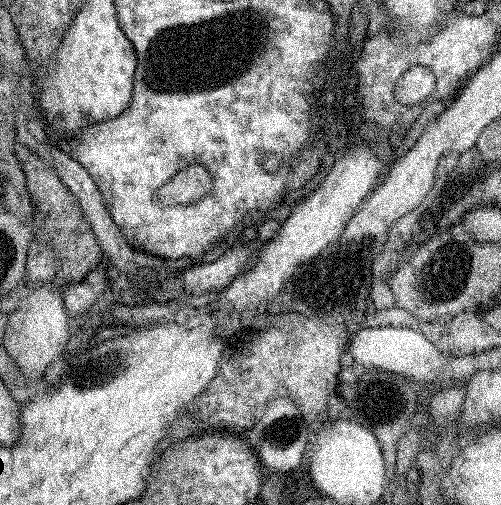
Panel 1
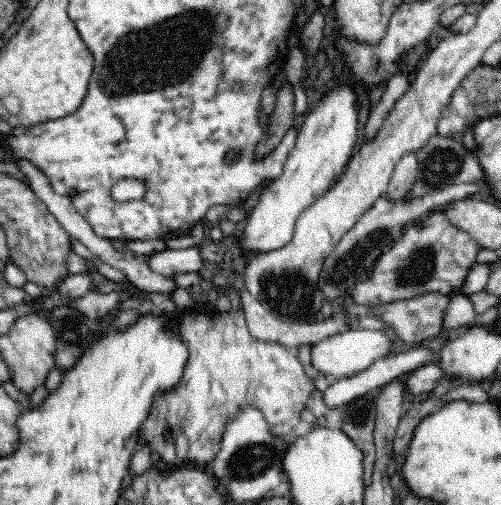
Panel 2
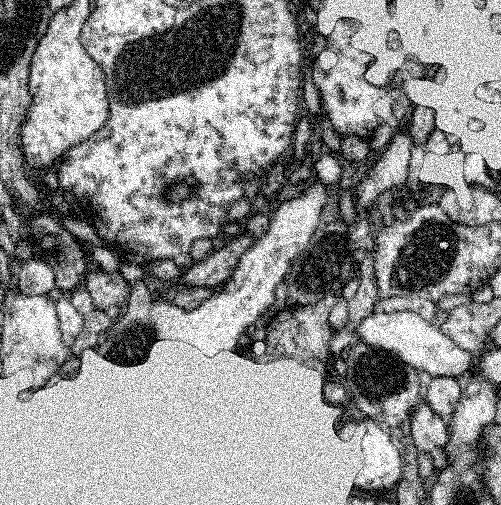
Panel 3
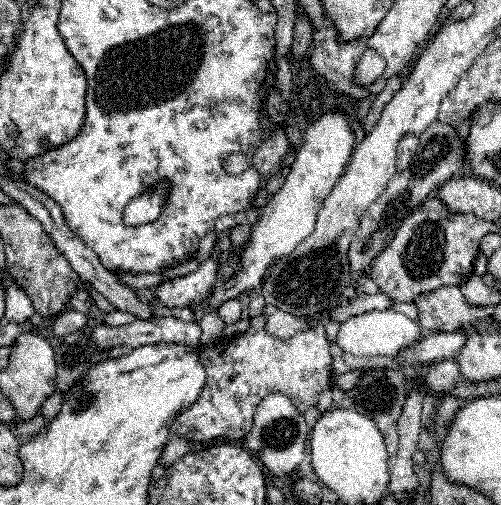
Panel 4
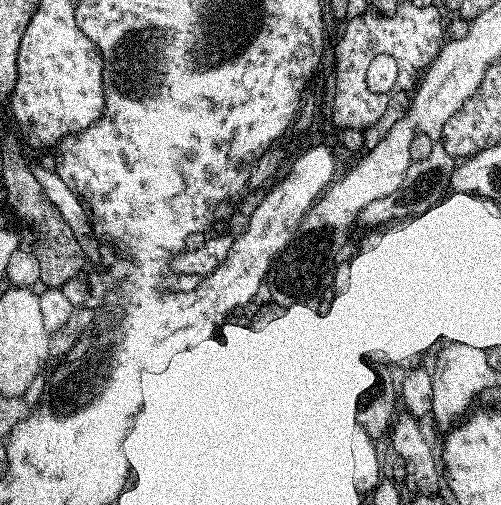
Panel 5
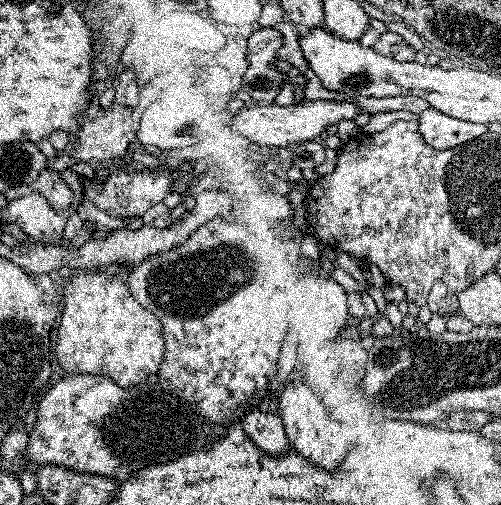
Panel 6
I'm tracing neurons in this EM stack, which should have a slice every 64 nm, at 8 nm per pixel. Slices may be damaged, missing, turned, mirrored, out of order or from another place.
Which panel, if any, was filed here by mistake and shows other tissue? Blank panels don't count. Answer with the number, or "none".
6

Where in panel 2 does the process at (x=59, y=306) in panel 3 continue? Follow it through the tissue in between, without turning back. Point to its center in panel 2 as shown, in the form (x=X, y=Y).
(x=75, y=287)

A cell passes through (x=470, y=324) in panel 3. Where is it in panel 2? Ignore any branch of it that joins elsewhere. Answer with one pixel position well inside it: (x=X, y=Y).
(x=420, y=317)

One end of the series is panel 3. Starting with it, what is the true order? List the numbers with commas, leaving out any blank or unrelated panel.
3, 5, 1, 4, 2

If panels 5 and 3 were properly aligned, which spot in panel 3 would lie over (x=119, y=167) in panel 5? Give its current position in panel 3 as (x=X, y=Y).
(x=120, y=165)

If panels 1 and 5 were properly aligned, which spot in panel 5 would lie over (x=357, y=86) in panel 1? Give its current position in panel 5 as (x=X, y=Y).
(x=338, y=70)

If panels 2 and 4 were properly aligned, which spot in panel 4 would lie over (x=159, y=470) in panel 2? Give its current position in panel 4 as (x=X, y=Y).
(x=189, y=461)

